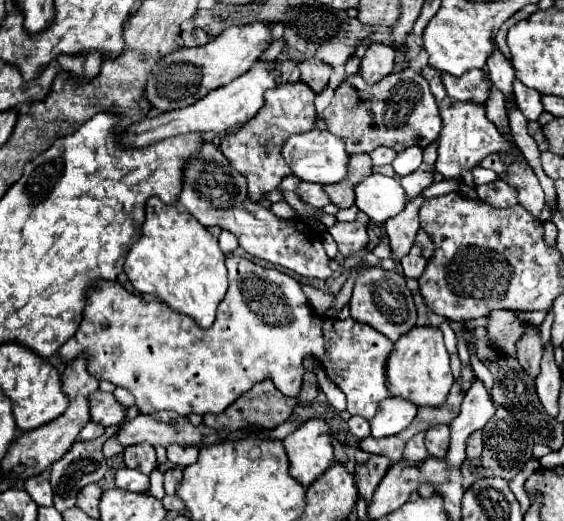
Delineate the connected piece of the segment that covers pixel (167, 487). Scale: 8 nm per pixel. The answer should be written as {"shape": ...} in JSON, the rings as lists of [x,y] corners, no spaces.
{"shape":[[[180,467],[166,469],[164,471],[164,491],[166,491],[166,495],[174,495],[180,481],[182,481],[182,469]]]}

